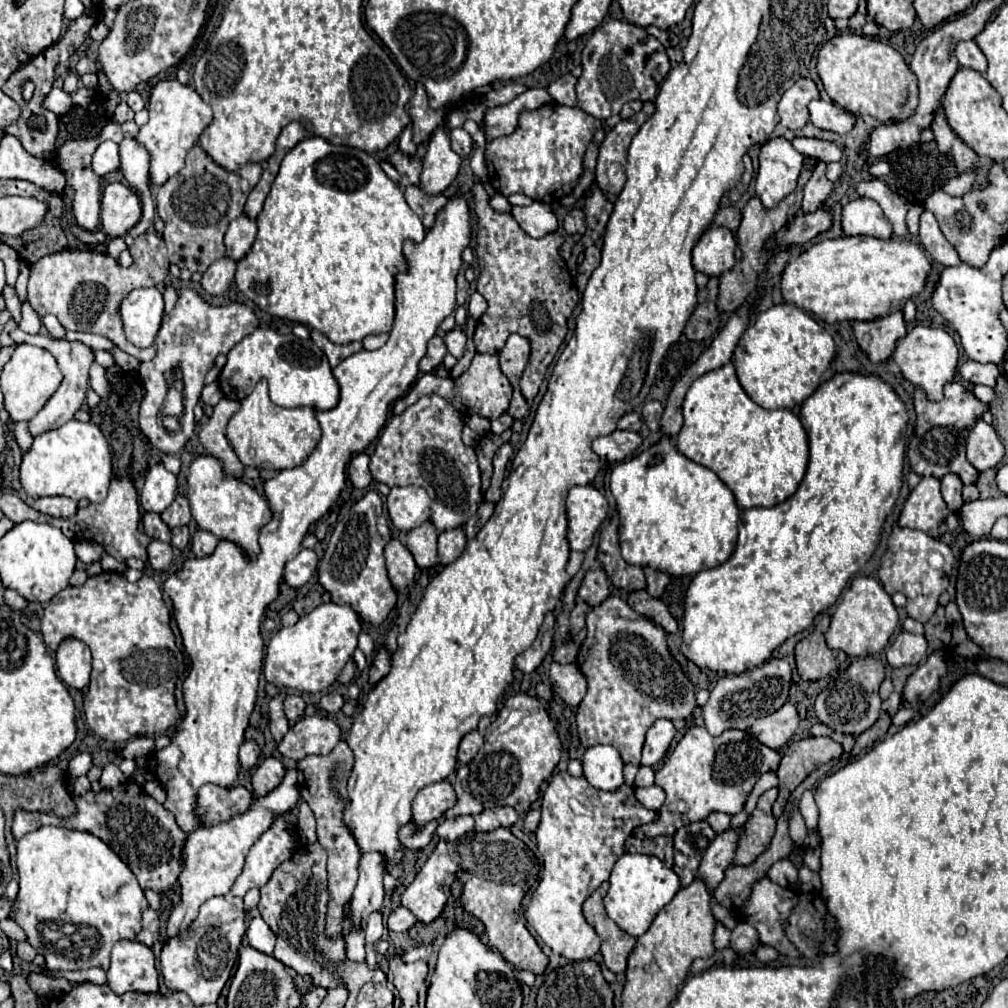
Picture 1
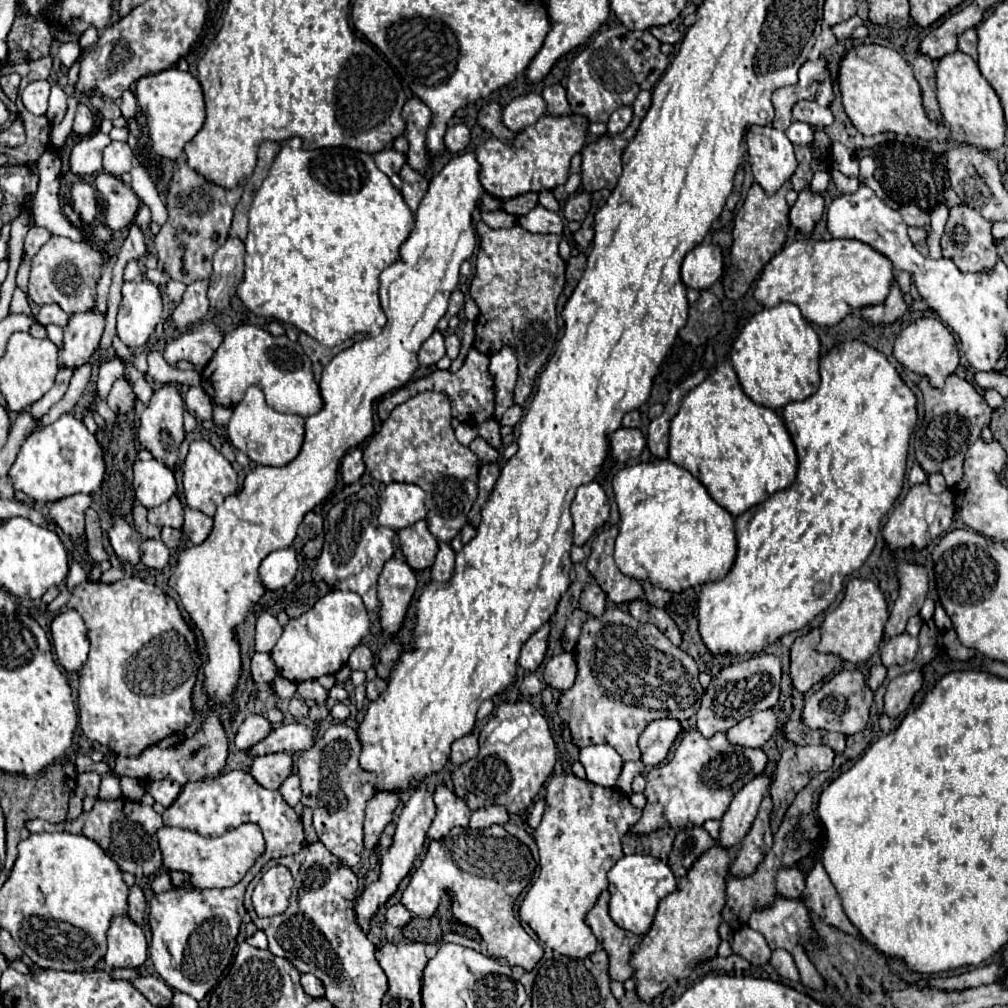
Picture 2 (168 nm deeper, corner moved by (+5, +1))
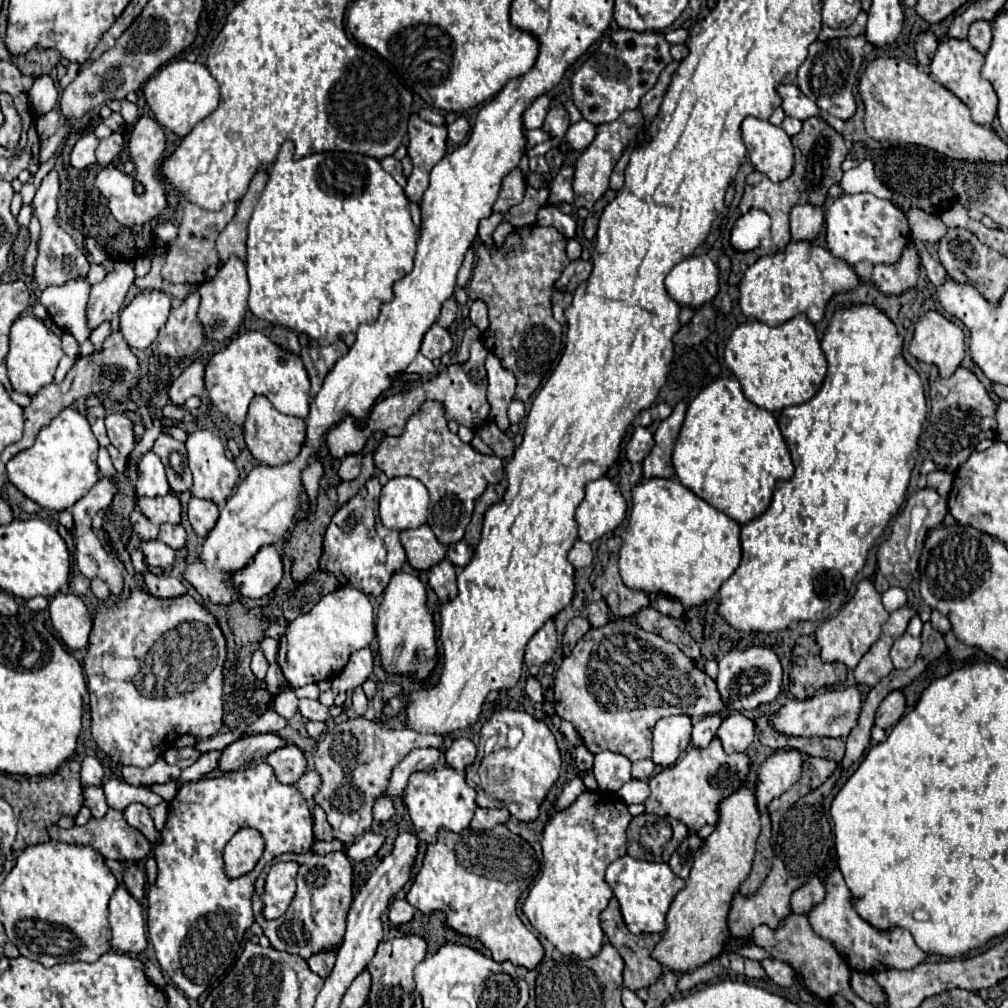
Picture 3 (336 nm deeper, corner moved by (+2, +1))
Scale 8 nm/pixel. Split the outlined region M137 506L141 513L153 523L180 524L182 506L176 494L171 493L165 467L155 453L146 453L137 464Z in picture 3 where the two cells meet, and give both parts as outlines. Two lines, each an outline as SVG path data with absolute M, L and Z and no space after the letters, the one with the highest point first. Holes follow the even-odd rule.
M146 453L139 459L137 473L139 476L135 489L138 497L157 497L170 493L165 467L155 453Z
M174 493L157 497L138 497L137 506L141 513L153 523L161 526L163 523L180 524L182 506Z

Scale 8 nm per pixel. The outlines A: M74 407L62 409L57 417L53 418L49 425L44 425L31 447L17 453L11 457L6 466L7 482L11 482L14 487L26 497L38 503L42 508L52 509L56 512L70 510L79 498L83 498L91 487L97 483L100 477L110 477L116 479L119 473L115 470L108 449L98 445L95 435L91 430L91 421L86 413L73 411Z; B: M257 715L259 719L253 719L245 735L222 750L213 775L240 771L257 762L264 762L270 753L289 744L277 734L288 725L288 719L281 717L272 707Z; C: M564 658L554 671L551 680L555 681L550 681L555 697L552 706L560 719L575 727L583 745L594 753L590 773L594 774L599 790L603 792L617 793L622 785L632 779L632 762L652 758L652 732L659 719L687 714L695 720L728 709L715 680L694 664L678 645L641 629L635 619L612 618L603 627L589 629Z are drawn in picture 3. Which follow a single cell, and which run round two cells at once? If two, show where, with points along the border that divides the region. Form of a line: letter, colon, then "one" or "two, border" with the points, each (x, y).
A: two, border (100, 447), (97, 450), (96, 458), (97, 473), (100, 476)
B: two, border (245, 734), (264, 732), (276, 734)
C: two, border (594, 754), (600, 750), (611, 750), (623, 754), (632, 761)

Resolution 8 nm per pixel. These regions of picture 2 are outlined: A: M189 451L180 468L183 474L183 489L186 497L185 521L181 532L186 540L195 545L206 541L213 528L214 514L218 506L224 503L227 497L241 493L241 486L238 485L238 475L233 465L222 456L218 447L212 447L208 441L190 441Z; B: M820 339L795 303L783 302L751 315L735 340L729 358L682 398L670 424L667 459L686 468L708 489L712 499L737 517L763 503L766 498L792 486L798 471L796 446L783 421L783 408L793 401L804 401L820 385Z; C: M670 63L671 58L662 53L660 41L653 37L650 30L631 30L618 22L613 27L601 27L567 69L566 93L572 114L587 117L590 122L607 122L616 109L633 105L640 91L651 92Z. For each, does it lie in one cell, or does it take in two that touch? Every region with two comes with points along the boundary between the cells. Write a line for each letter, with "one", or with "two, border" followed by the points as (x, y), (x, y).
A: two, border (186, 506), (199, 510), (212, 518)
B: two, border (729, 358), (741, 389), (755, 402), (775, 409), (778, 412)
C: one

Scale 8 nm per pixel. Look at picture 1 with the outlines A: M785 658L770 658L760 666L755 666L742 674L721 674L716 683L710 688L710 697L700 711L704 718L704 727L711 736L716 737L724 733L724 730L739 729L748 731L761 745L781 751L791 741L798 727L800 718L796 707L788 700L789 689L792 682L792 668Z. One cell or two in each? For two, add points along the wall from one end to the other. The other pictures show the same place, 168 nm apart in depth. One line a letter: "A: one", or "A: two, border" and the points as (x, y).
A: two, border (785, 703), (771, 713), (759, 717), (748, 730)

